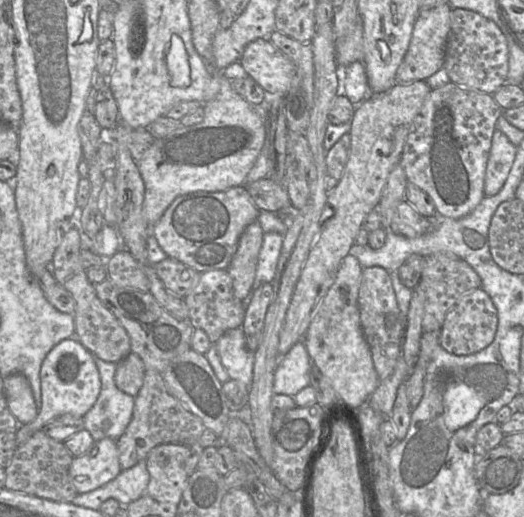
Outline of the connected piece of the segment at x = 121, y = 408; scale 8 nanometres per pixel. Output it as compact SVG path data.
M94 356L101 379L100 394L92 408L83 416L84 428L94 441L104 438L117 440L131 421L135 397L117 388L117 363Z

